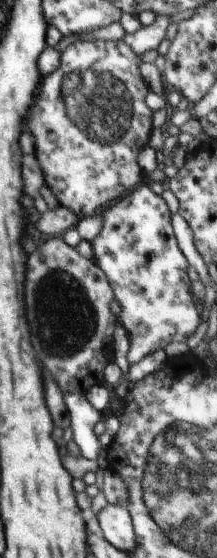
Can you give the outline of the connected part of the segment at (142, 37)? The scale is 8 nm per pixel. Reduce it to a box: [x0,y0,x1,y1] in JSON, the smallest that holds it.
[123,16,170,56]

